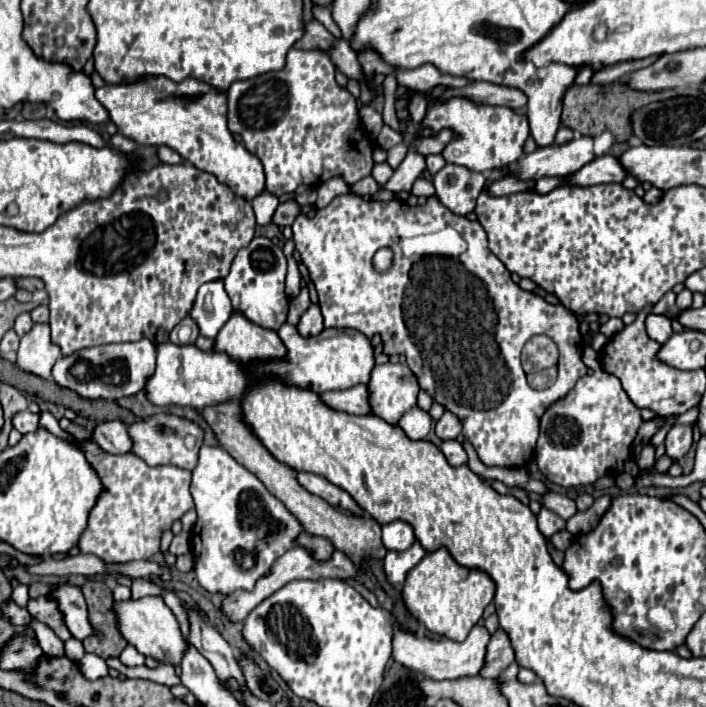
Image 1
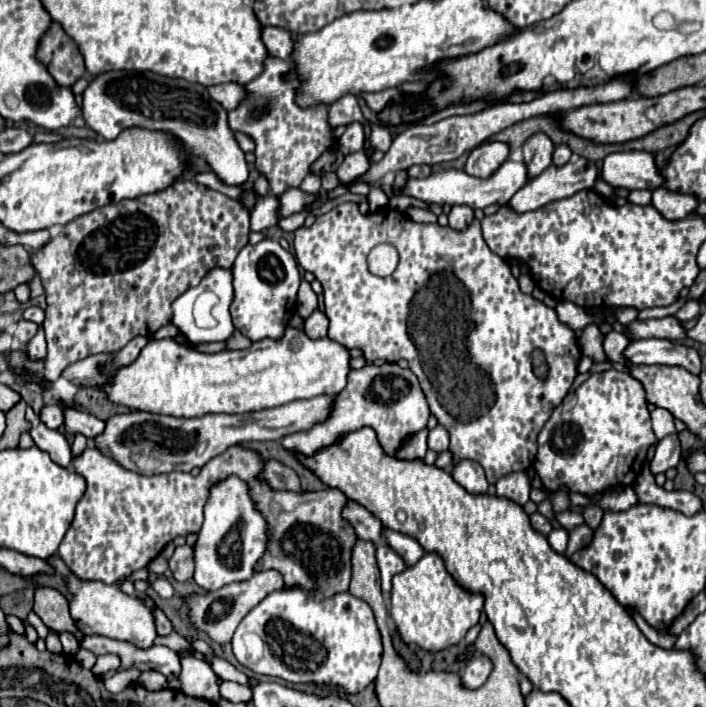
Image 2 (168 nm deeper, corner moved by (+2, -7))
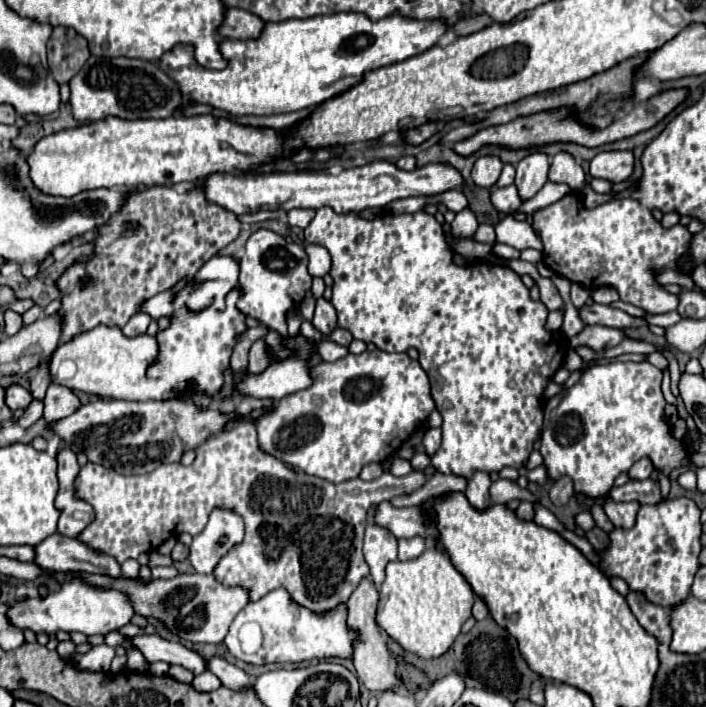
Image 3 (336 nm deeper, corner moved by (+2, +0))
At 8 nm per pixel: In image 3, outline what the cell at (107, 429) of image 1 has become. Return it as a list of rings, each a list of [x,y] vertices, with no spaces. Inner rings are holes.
[[[59,384],[49,386],[43,402],[45,402],[43,418],[49,422],[55,422],[57,418],[67,418],[69,414],[73,414],[73,410],[81,408],[81,400],[73,394],[73,390]]]

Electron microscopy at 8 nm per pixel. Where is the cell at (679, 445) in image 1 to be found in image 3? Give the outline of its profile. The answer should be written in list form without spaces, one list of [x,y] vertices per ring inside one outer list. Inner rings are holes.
[[[641,458],[639,462],[633,464],[633,468],[629,470],[629,476],[631,480],[645,480],[645,478],[651,478],[653,472],[655,472],[653,462],[649,462],[649,458]]]

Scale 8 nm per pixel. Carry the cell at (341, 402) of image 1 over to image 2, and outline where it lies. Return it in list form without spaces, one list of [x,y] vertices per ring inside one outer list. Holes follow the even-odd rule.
[[[313,397],[305,401],[291,401],[281,407],[263,409],[255,413],[241,415],[203,415],[193,419],[155,415],[145,411],[131,411],[113,415],[105,421],[105,431],[93,439],[93,445],[123,469],[135,471],[139,475],[185,471],[193,467],[203,467],[209,459],[221,455],[225,449],[245,441],[281,441],[281,437],[305,431],[309,425],[323,421],[329,415],[333,397]]]

